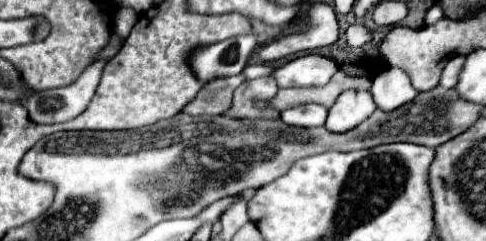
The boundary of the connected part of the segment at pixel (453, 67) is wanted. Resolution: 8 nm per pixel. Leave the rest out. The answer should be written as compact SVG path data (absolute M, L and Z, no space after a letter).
M464 56L452 58L452 60L446 64L444 72L442 72L440 86L444 86L444 88L454 88L456 82L458 82L458 76L460 76L460 72L462 72L462 66L464 66Z

